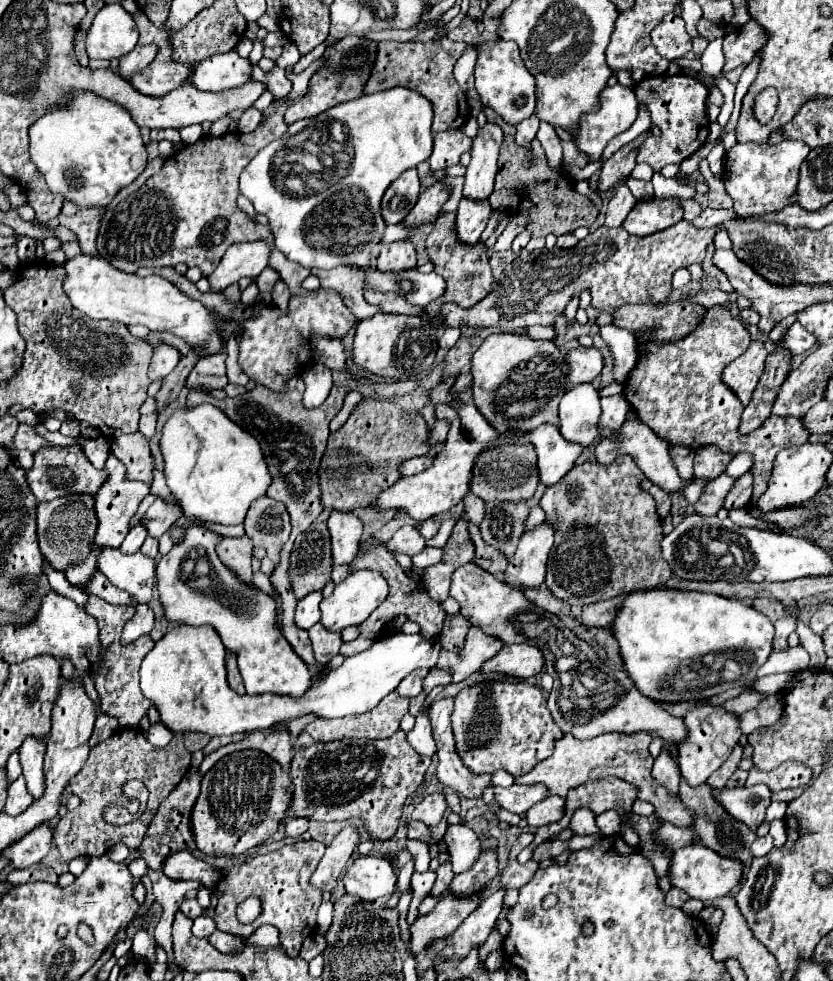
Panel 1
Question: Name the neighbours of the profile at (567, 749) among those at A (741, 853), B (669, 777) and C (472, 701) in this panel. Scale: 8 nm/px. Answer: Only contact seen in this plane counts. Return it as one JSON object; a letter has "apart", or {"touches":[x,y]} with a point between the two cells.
{"A":{"touches":[688,808]},"B":{"touches":[659,781]},"C":{"touches":[542,760]}}

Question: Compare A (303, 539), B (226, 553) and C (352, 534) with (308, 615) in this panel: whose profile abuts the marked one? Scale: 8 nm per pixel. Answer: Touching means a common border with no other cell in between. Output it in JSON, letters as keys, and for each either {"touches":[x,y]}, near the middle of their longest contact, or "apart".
{"A":{"touches":[308,594]},"B":"apart","C":"apart"}

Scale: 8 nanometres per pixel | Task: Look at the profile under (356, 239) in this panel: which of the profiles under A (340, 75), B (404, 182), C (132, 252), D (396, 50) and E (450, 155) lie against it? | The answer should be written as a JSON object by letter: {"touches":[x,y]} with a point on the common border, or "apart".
{"A":{"touches":[325,110]},"B":{"touches":[387,189]},"C":{"touches":[256,154]},"D":{"touches":[412,91]},"E":{"touches":[432,146]}}

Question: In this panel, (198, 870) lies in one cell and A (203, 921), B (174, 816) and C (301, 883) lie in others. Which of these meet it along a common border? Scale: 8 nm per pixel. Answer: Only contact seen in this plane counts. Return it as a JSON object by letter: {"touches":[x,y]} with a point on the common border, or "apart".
{"A":"apart","B":{"touches":[174,852]},"C":{"touches":[218,882]}}

